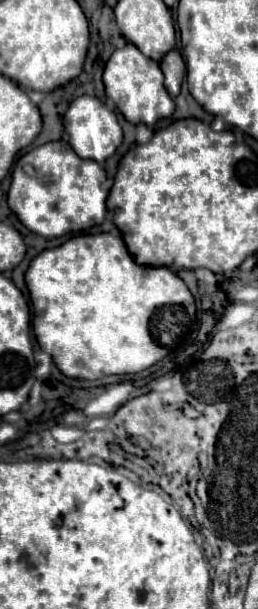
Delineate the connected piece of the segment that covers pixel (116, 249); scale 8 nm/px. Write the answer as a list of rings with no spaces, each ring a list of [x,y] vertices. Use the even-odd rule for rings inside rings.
[[[102,232],[102,234],[82,234],[82,236],[74,236],[68,242],[64,242],[58,248],[52,250],[44,250],[40,252],[28,266],[26,270],[26,286],[30,290],[30,300],[34,306],[34,334],[36,340],[40,344],[40,348],[44,352],[48,352],[54,360],[54,364],[58,366],[58,370],[68,376],[68,378],[78,378],[78,380],[98,380],[104,376],[116,376],[116,374],[136,374],[142,372],[150,366],[154,366],[158,360],[166,358],[170,348],[174,346],[176,338],[182,336],[188,328],[192,328],[196,324],[196,302],[194,296],[190,294],[188,286],[184,284],[182,278],[178,278],[176,272],[172,272],[172,268],[150,268],[150,266],[140,266],[132,260],[132,256],[126,250],[126,244],[120,236],[114,236],[110,232]]]

